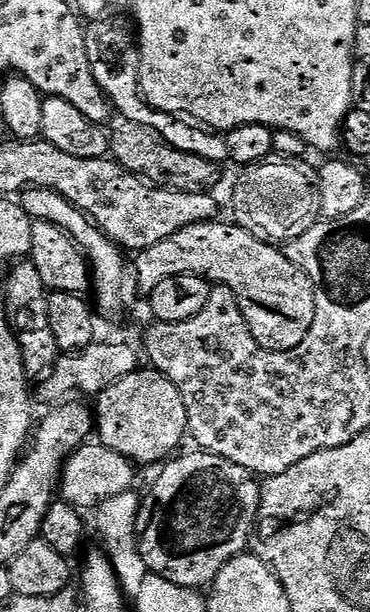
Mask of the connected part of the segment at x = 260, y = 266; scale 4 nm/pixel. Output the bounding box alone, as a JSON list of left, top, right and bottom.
[136,222,315,353]

